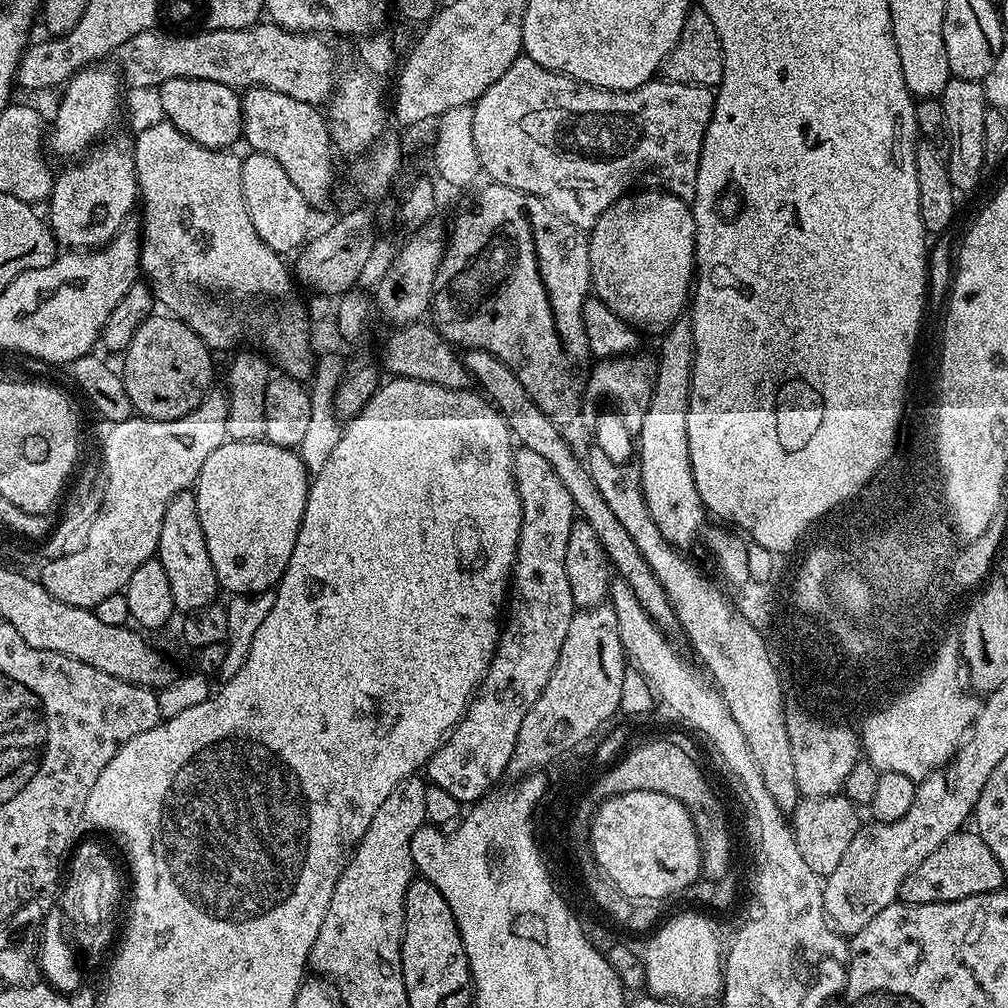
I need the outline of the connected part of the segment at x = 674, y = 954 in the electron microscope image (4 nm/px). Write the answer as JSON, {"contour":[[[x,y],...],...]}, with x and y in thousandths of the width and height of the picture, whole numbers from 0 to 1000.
{"contour":[[[698,907],[662,913],[642,930],[643,938],[637,943],[642,983],[652,990],[680,992],[683,996],[706,992],[709,988],[711,991],[718,979],[718,958],[710,960],[710,933],[706,933],[706,921],[698,917]]]}

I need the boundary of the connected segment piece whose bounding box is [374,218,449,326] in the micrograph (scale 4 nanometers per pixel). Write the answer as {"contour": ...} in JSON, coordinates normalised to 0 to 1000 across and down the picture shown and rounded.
{"contour":[[[430,216],[419,225],[412,227],[409,234],[397,246],[397,251],[389,258],[389,263],[381,270],[381,275],[373,282],[373,298],[371,294],[371,306],[378,310],[389,323],[400,323],[418,316],[417,313],[429,305],[429,293],[431,292],[431,276],[435,276],[435,268],[440,259],[440,249],[444,247],[445,231],[436,222],[436,217]]]}

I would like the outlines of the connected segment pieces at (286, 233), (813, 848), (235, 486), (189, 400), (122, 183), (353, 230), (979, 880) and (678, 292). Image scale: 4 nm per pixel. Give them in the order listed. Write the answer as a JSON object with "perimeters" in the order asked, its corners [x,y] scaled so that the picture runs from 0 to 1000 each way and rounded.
{"perimeters":[[[[250,151],[238,160],[240,165],[240,188],[244,196],[244,208],[248,208],[248,220],[254,238],[264,240],[268,248],[279,252],[290,252],[307,237],[306,217],[311,207],[300,196],[300,188],[288,181],[284,169],[272,161],[272,157]]],[[[835,788],[828,790],[804,790],[795,793],[790,803],[784,807],[784,816],[792,847],[814,871],[821,870],[830,862],[831,855],[838,849],[848,825],[854,821],[855,813],[850,799],[845,798]]],[[[263,436],[227,437],[200,458],[200,466],[192,481],[196,514],[200,518],[200,530],[204,530],[208,558],[212,558],[214,572],[223,588],[253,589],[273,584],[284,562],[288,562],[288,550],[292,550],[292,538],[296,538],[308,479],[308,464],[306,468],[298,450],[288,444],[267,440]]],[[[152,312],[137,323],[137,331],[121,353],[121,372],[125,391],[138,412],[149,417],[176,417],[188,413],[211,384],[211,350],[187,321],[170,312],[162,313]]],[[[108,133],[98,140],[86,153],[68,165],[64,171],[57,170],[52,181],[52,191],[46,199],[46,217],[51,225],[52,233],[64,247],[90,248],[108,242],[128,221],[127,213],[131,205],[136,205],[139,186],[135,180],[135,162],[133,149],[135,144],[132,136]]],[[[353,206],[350,210],[342,212],[338,218],[333,218],[322,230],[317,230],[309,235],[293,251],[294,266],[292,262],[292,274],[299,278],[306,286],[311,286],[313,290],[318,290],[321,294],[336,296],[342,290],[348,290],[354,285],[357,273],[365,266],[365,261],[369,258],[369,249],[373,246],[373,222],[369,219],[369,214],[361,206]]],[[[951,823],[937,835],[921,851],[916,851],[907,863],[899,867],[892,883],[892,892],[898,897],[930,897],[950,895],[950,891],[962,891],[966,887],[991,885],[997,880],[998,871],[990,851],[982,847],[982,839],[974,835],[967,824]]],[[[631,188],[610,198],[585,227],[583,251],[589,293],[628,325],[639,331],[658,331],[670,317],[680,313],[688,282],[690,256],[690,225],[687,207],[680,199],[654,188]]]]}

